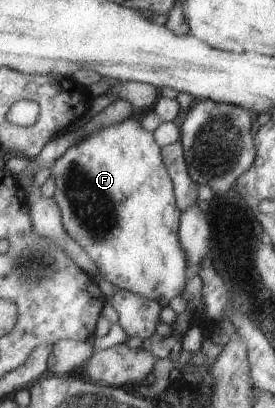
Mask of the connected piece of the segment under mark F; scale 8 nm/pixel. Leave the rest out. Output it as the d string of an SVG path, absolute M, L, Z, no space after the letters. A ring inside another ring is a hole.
M138 116L122 119L117 123L100 127L79 139L76 139L71 146L68 146L61 157L57 158L52 166L50 166L50 175L53 176L55 182L55 191L53 199L58 206L61 221L64 230L67 232L76 244L90 256L90 258L98 265L100 272L103 274L104 280L108 281L114 288L127 290L128 292L140 295L150 300L166 299L169 301L172 297L181 294L180 290L183 287L184 281L188 278L189 273L187 264L184 258L184 253L180 248L178 240L179 218L181 210L176 206L175 196L173 193L173 184L168 176L166 167L161 159L160 147L154 140L150 131L144 130L140 124Z

